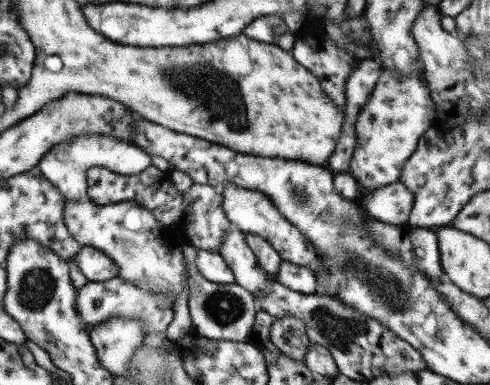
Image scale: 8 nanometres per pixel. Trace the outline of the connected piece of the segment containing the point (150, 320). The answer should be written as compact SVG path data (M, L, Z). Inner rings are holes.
M114 277L102 282L88 281L77 290L76 309L88 327L99 325L114 316L140 319L146 323L146 334L164 333L174 318L174 297L168 293L156 293L146 287L138 287L120 277Z

